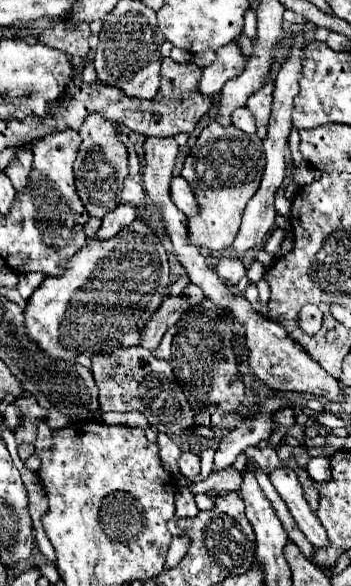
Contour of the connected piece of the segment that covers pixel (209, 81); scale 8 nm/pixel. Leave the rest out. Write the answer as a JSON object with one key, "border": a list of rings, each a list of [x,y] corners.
{"border":[[[236,41],[220,47],[216,51],[216,61],[202,69],[202,79],[198,85],[200,93],[204,97],[212,97],[212,95],[220,93],[220,89],[224,87],[224,83],[228,79],[232,79],[244,71],[244,65],[246,65],[246,57],[238,49]]]}

